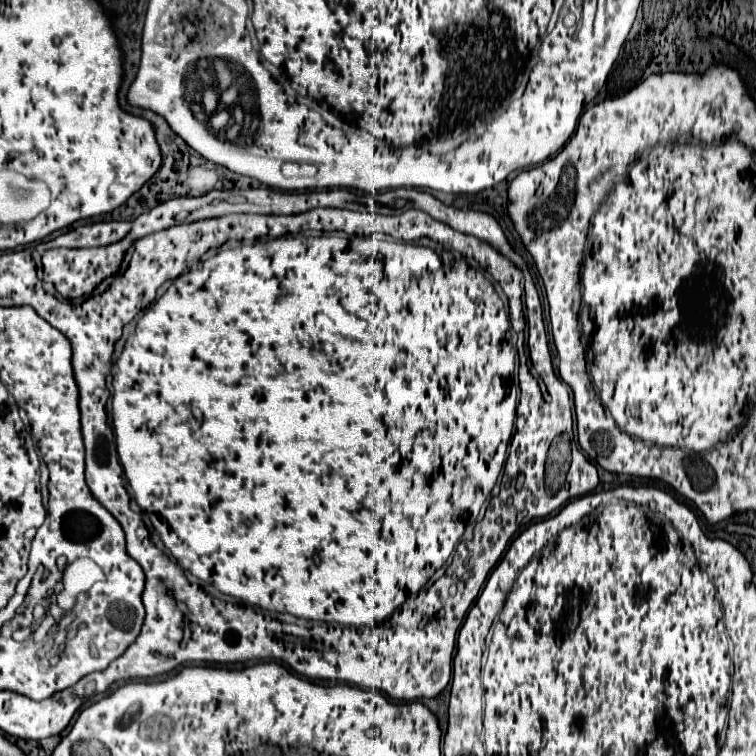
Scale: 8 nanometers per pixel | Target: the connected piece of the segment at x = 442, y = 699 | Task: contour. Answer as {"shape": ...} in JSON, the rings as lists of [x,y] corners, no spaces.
{"shape":[[[451,683],[435,698],[421,699],[421,702],[425,704],[433,713],[435,713],[439,720],[439,727],[442,731],[442,742],[447,731],[448,723],[448,706],[450,699]]]}

